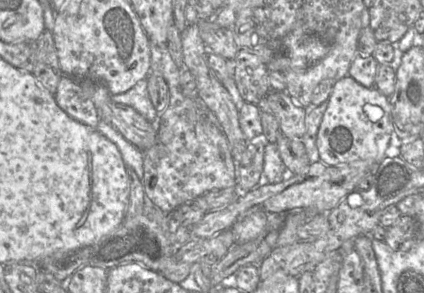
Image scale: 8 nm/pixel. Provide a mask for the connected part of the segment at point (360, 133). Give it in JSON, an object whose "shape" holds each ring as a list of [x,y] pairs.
{"shape":[[[347,75],[337,80],[317,133],[320,161],[336,166],[359,160],[381,162],[393,133],[391,105],[375,86],[365,87]]]}

